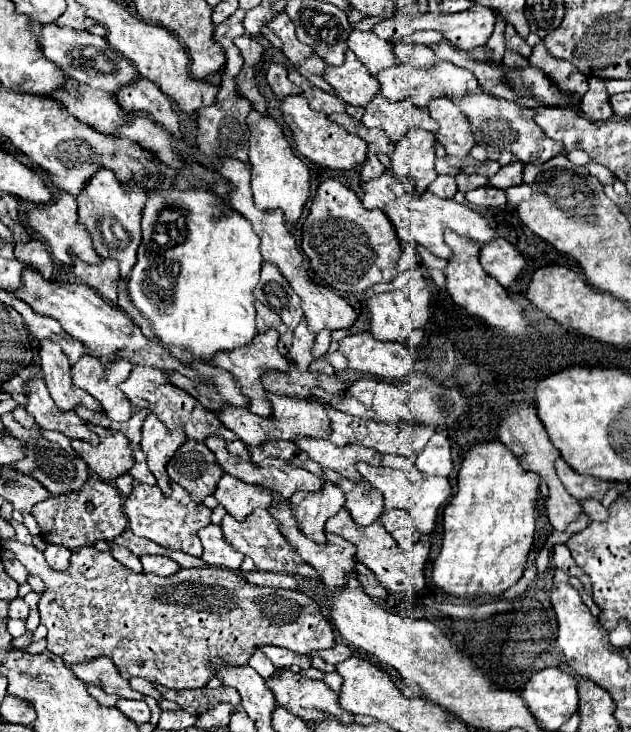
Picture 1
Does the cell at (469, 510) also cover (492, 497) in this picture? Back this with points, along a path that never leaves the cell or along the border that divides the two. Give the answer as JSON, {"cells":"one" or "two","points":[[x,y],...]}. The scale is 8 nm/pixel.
{"cells":"one","points":[[481,507]]}

